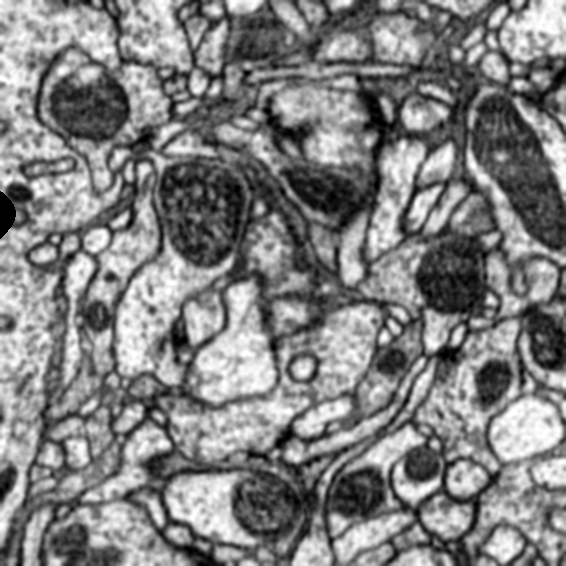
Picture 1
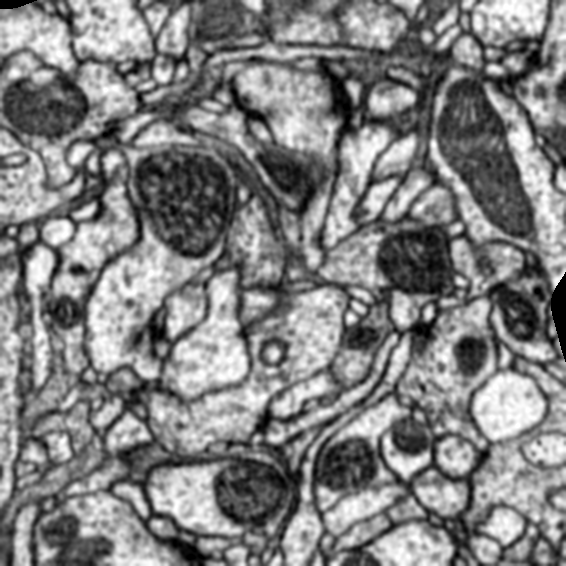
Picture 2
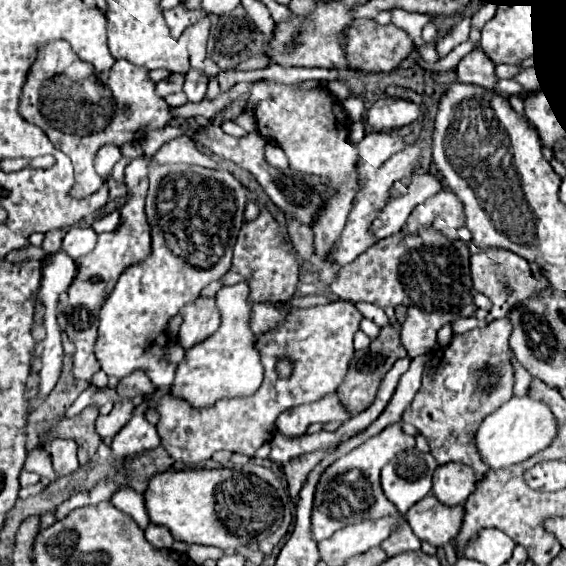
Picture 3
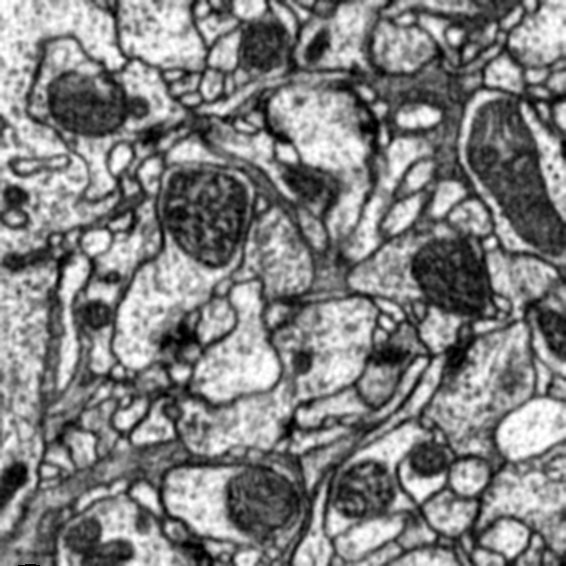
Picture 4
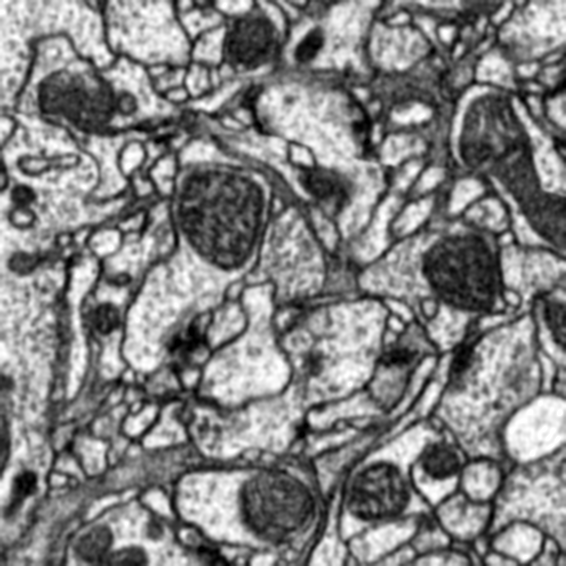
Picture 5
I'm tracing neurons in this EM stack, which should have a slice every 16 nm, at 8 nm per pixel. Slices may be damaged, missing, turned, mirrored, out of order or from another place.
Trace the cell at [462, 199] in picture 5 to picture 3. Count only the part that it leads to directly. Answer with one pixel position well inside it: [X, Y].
[423, 186]

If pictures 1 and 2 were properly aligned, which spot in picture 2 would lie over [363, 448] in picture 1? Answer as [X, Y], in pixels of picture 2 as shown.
[346, 421]

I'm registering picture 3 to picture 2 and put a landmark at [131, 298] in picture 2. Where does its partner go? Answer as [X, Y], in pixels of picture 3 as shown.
[145, 306]

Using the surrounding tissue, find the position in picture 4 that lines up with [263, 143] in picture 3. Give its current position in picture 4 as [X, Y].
[274, 139]

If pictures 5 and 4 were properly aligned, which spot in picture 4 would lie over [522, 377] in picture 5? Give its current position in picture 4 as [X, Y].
[516, 381]

